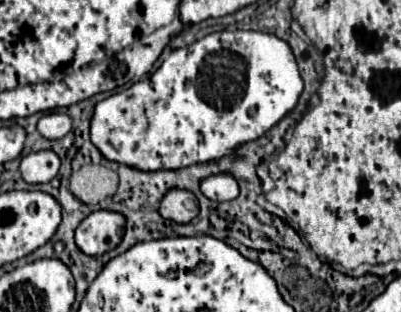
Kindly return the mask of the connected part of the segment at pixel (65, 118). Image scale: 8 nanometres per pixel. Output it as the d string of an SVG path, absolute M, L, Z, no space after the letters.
M47 113L39 119L37 131L49 141L57 141L71 131L71 117L65 113Z

